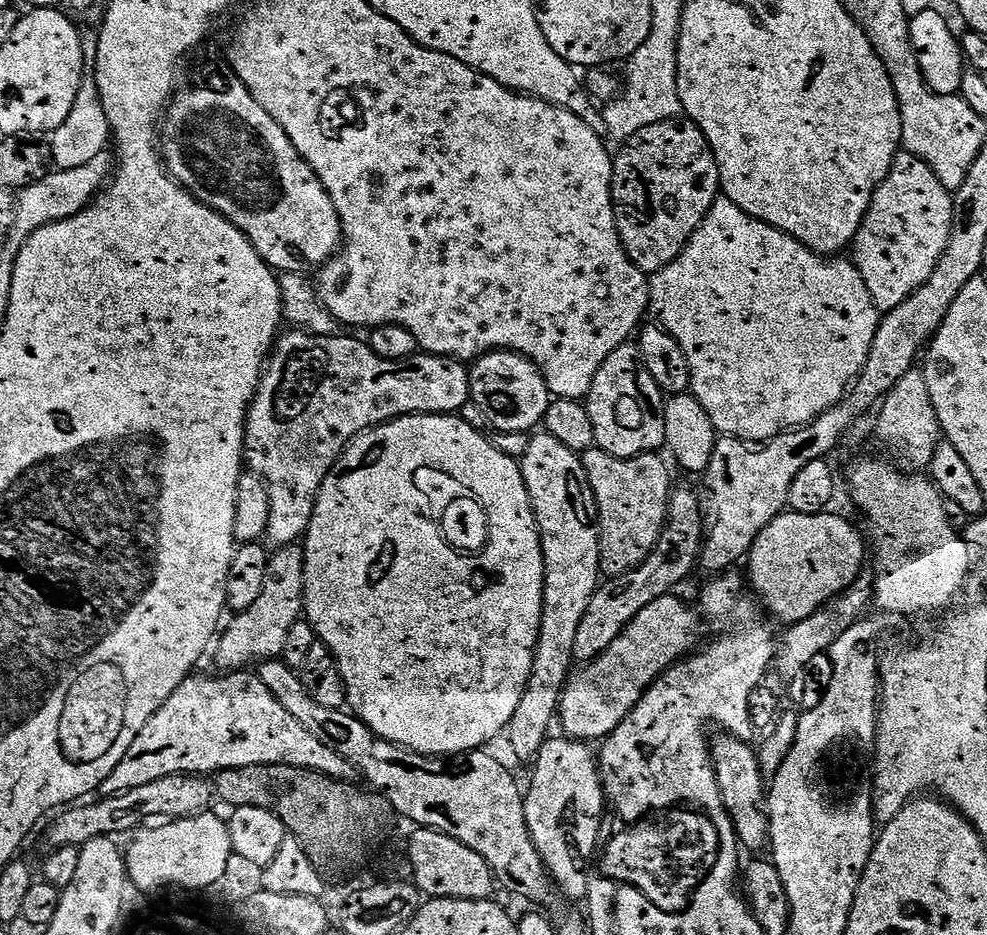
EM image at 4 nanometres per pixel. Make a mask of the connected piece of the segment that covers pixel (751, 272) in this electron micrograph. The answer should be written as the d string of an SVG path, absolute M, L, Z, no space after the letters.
M718 198L700 224L699 230L688 239L688 246L681 250L680 257L667 264L662 271L651 277L648 286L648 306L655 323L664 328L682 346L690 366L690 378L698 381L694 395L696 400L710 414L710 422L717 433L725 436L737 436L740 440L772 440L781 432L791 428L803 428L811 424L817 416L830 410L844 399L846 389L860 375L868 361L870 346L874 342L874 334L878 330L882 313L875 308L870 291L863 276L851 259L825 258L819 252L811 252L802 242L798 242L790 234L770 226L766 222L747 216L741 208L734 206L726 198Z

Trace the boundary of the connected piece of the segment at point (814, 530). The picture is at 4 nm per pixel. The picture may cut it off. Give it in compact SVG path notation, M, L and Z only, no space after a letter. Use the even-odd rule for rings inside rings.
M788 510L775 516L758 534L746 557L747 579L751 591L756 591L755 599L773 621L781 620L784 626L791 626L812 619L861 575L864 540L850 521L830 513Z

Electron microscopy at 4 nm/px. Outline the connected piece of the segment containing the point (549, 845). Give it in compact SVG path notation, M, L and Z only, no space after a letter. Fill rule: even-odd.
M549 738L535 758L532 785L529 788L527 785L524 797L524 813L532 841L539 849L555 887L580 902L590 892L588 863L600 840L606 797L593 745L573 738L559 739Z

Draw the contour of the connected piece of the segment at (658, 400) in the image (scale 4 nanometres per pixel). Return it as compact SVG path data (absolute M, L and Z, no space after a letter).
M621 344L599 367L584 404L594 426L595 445L612 457L659 451L665 445L665 403L665 393L645 365L639 345Z

